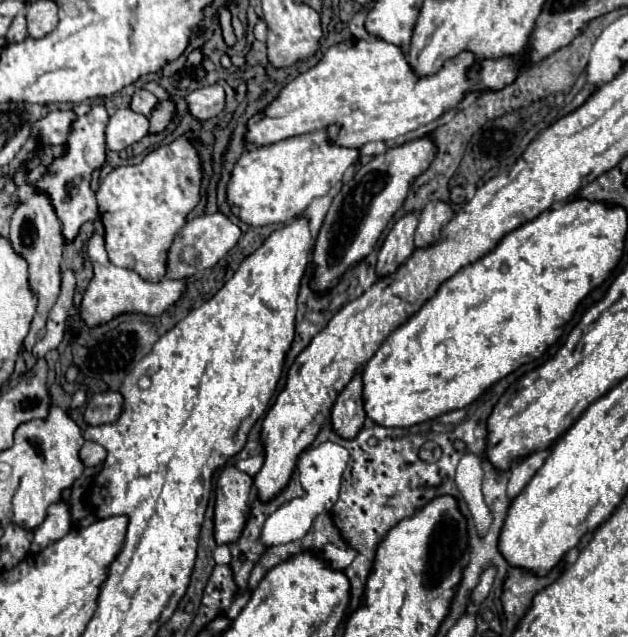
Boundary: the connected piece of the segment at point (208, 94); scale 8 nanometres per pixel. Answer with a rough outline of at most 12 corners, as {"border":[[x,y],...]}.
{"border":[[221,84],[193,90],[185,100],[199,120],[225,108]]}

